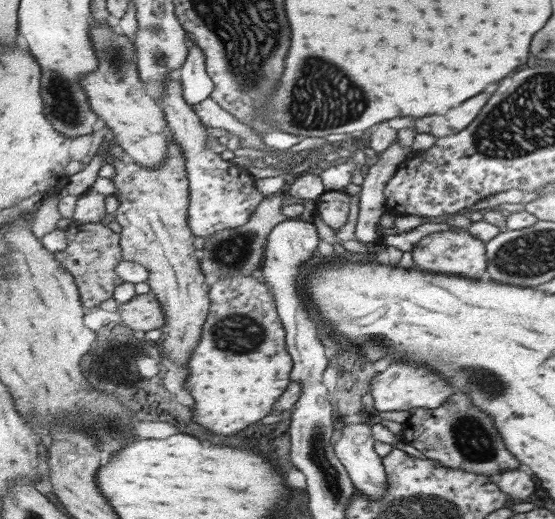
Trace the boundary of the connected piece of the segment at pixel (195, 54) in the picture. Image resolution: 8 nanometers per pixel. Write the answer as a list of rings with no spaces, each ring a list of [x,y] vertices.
[[[188,34],[190,47],[186,62],[179,68],[178,76],[182,83],[185,99],[194,106],[204,102],[215,91],[215,82],[207,73],[207,58],[203,48]]]

